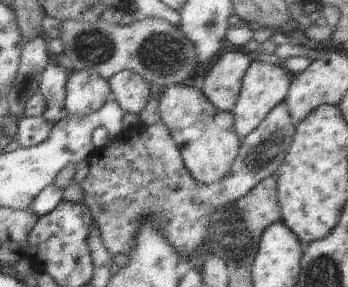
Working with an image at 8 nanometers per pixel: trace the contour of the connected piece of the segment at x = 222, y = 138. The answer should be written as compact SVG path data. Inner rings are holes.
M173 84L164 90L158 101L160 121L168 128L170 138L179 146L187 171L202 185L218 182L226 176L242 146L242 139L234 130L234 113L220 111L203 95L200 87Z

